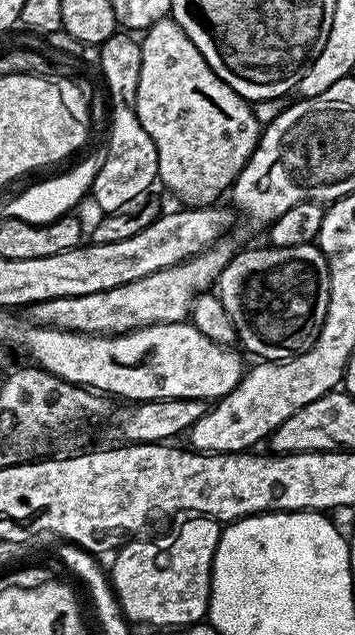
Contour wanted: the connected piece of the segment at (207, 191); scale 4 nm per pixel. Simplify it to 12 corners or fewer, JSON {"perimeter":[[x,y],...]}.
{"perimeter":[[171,17],[143,31],[136,115],[158,178],[212,206],[260,142]]}

